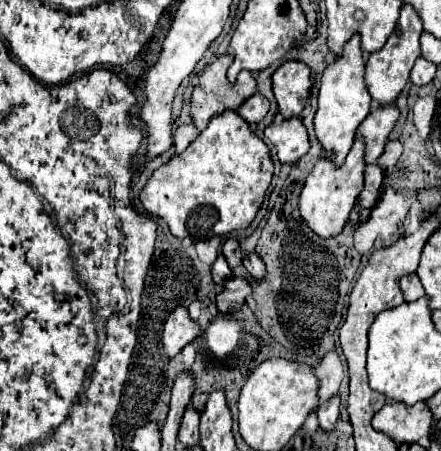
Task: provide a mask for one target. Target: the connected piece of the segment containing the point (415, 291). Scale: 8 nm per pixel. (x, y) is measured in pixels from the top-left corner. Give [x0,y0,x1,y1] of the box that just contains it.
[401,274,425,302]

